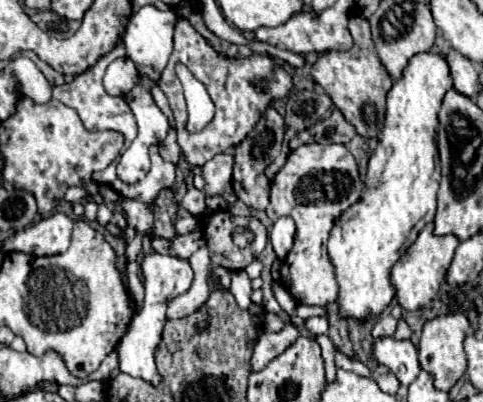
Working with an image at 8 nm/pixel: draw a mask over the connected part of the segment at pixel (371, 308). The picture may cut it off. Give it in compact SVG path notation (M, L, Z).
M421 52L421 54L417 54L417 56L413 56L413 58L409 60L409 64L405 66L401 78L393 84L393 88L391 88L389 94L387 94L385 126L383 126L383 130L381 130L377 150L375 150L375 152L371 154L371 158L369 158L367 180L365 180L367 192L365 192L365 196L363 196L357 204L353 204L345 214L341 214L341 218L339 218L337 224L341 224L341 230L343 230L343 232L341 232L341 236L339 236L339 230L335 228L337 238L329 238L329 246L327 246L327 248L329 248L329 258L331 258L333 266L335 266L335 276L337 276L337 282L339 282L339 298L337 298L337 302L339 302L339 314L341 314L341 316L353 316L353 318L363 320L363 318L369 318L369 316L377 316L377 314L381 314L381 312L387 308L387 304L389 304L389 302L393 300L393 296L395 296L395 288L393 288L391 282L389 282L389 272L391 272L393 264L405 254L405 250L409 248L409 244L413 244L413 240L417 240L417 236L419 236L419 232L425 228L425 224L431 224L433 218L435 218L437 190L439 190L439 180L441 180L441 170L439 170L439 166L437 166L437 142L435 142L435 138L437 138L437 112L439 112L439 108L441 108L441 98L445 96L445 92L449 92L449 88L453 88L453 80L451 80L451 76L449 76L449 66L447 66L447 62L445 62L445 56L435 54L435 52Z

